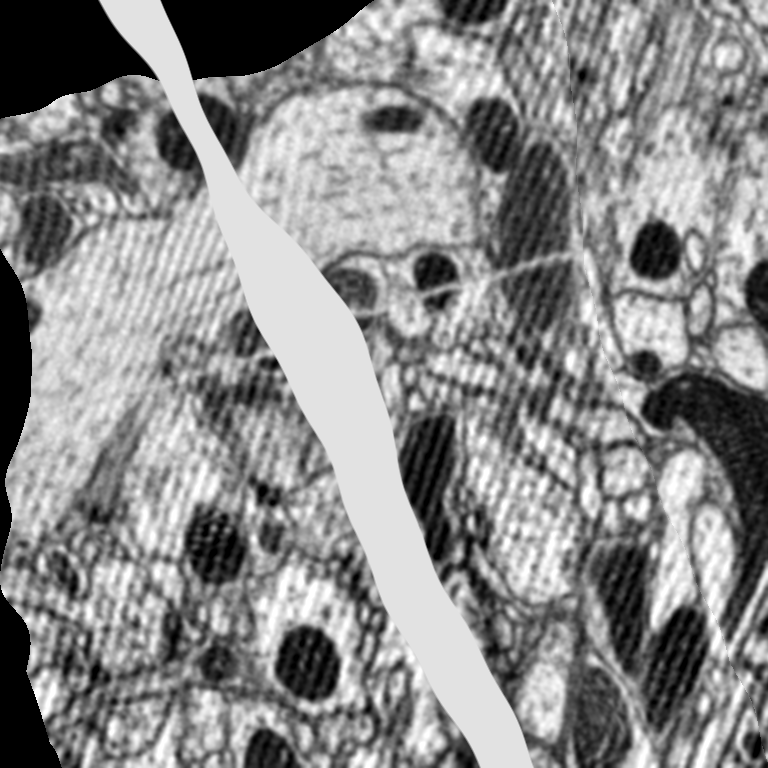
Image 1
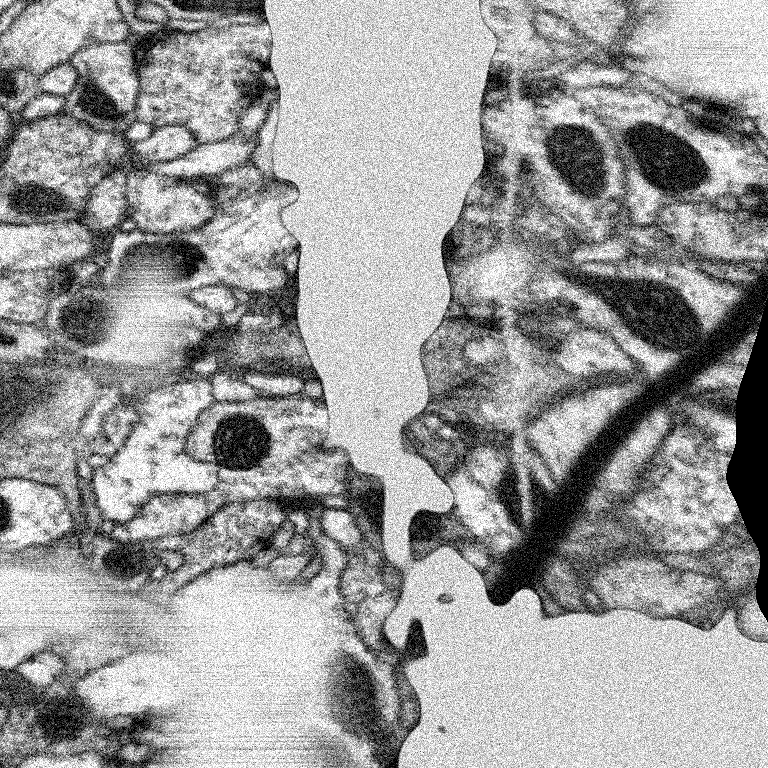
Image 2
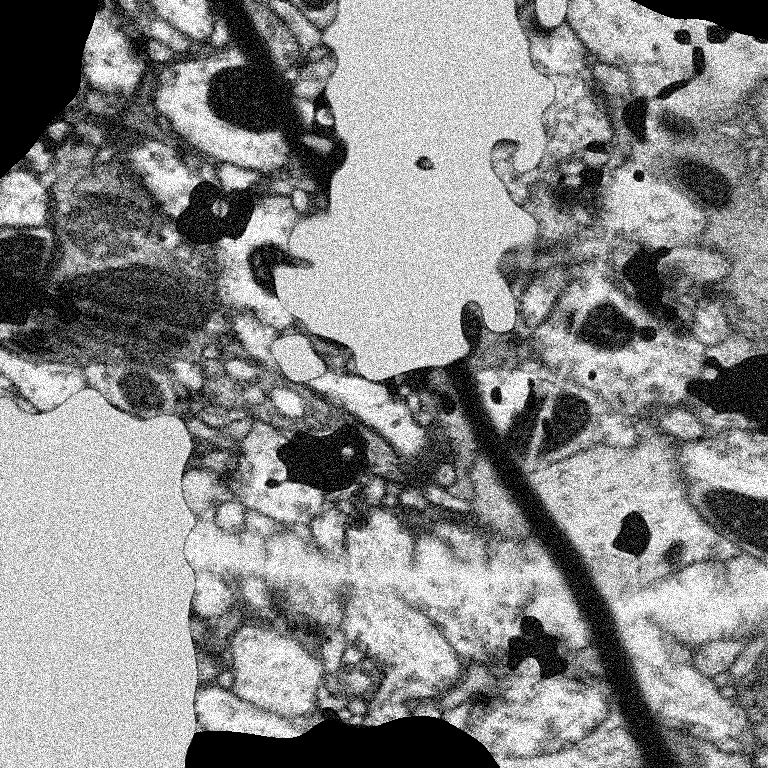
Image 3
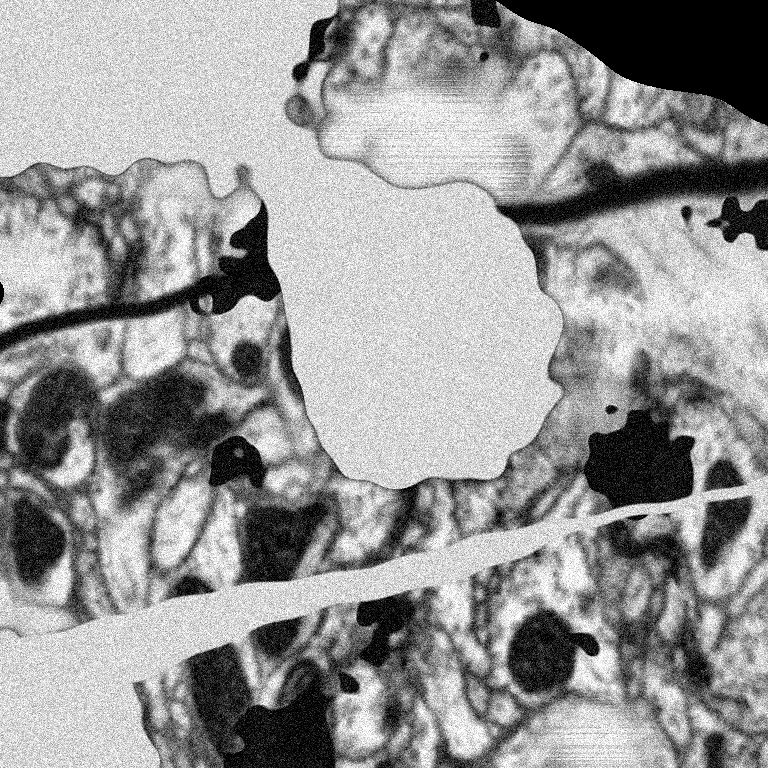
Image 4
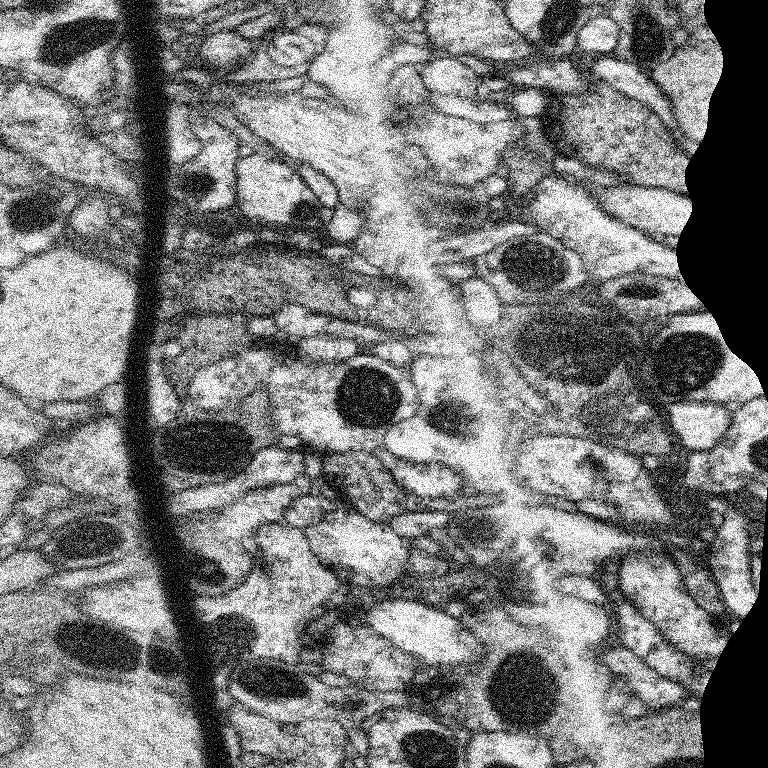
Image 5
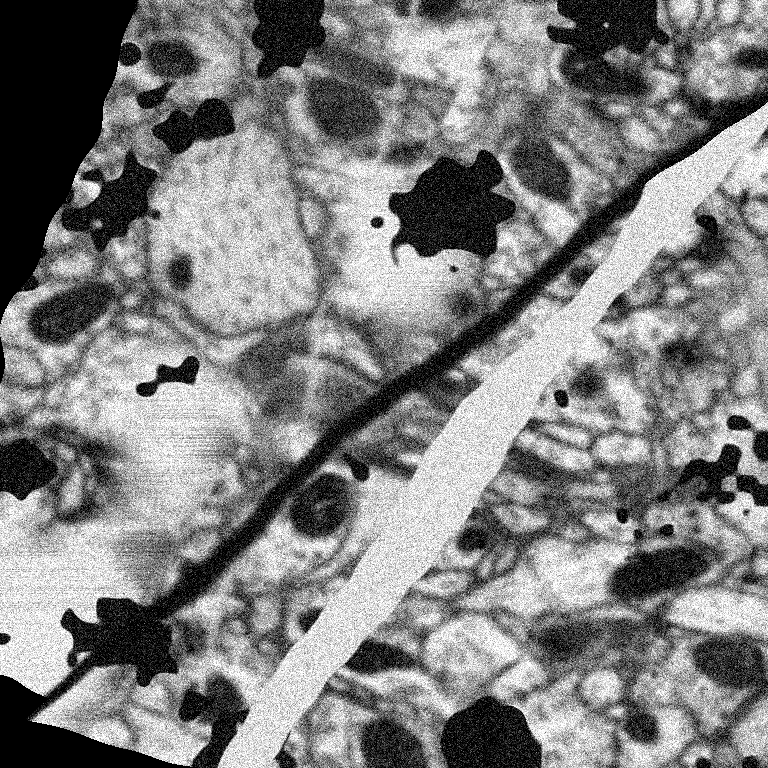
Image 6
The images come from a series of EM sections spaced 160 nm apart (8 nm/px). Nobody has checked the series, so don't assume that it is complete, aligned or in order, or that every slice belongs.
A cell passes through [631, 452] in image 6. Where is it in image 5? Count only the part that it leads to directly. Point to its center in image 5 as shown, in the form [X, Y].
[461, 426]

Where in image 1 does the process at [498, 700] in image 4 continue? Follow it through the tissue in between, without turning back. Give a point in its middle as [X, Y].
[331, 733]

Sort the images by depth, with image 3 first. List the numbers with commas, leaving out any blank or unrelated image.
3, 5, 2, 6, 1, 4

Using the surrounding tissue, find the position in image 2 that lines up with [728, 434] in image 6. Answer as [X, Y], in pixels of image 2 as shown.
[106, 431]

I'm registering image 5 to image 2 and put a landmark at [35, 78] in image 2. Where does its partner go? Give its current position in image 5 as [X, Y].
[617, 37]

